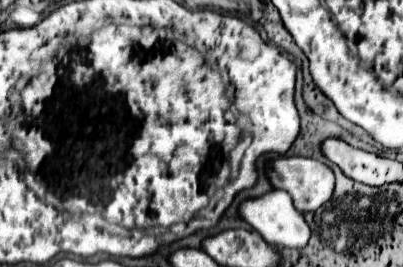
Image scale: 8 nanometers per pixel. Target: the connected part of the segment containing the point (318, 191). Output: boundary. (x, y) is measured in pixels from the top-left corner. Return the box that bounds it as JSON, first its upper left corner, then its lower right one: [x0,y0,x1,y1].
[267,156,335,212]

